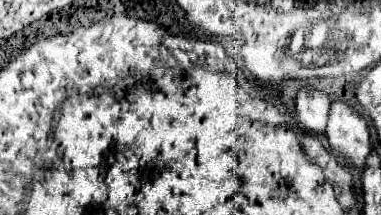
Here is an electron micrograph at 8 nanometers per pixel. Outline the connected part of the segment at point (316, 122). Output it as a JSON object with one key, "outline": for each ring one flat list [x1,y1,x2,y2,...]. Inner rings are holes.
{"outline":[[301,89,297,93,297,117,313,133,325,135,329,121,329,97,317,89]]}

